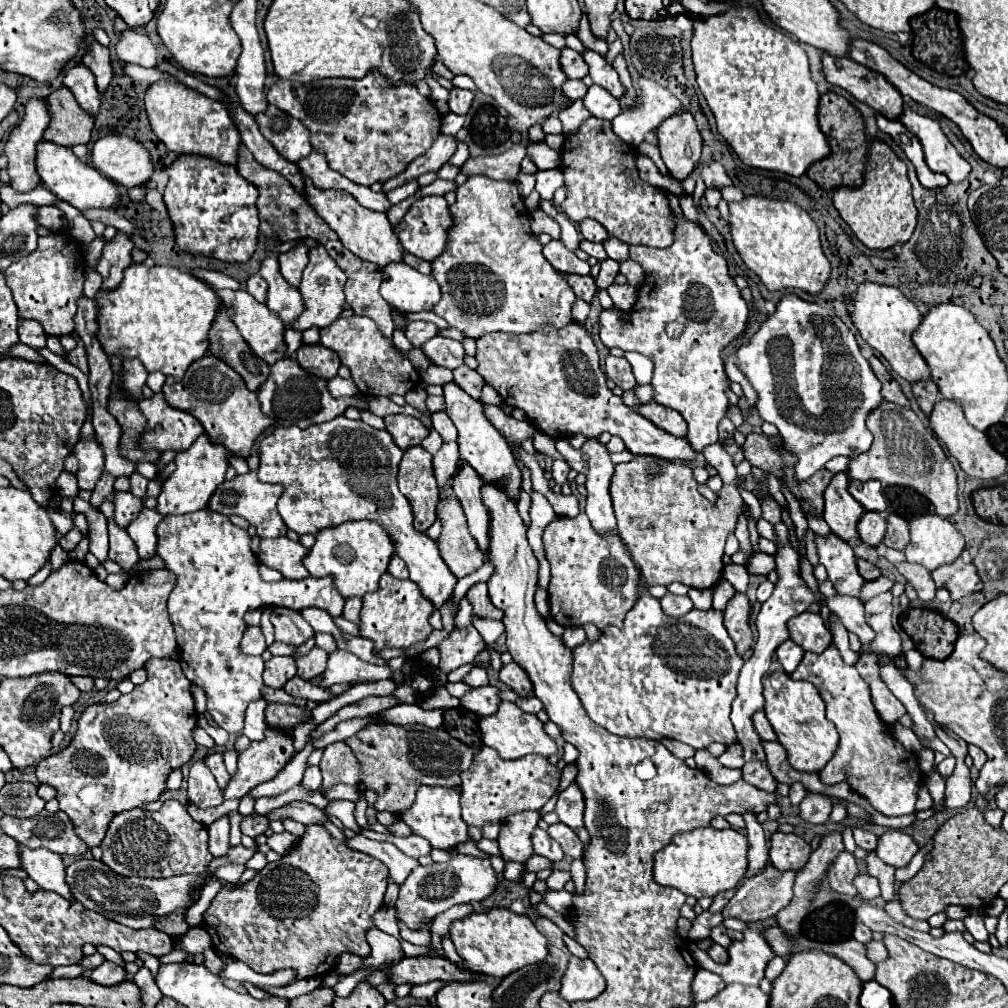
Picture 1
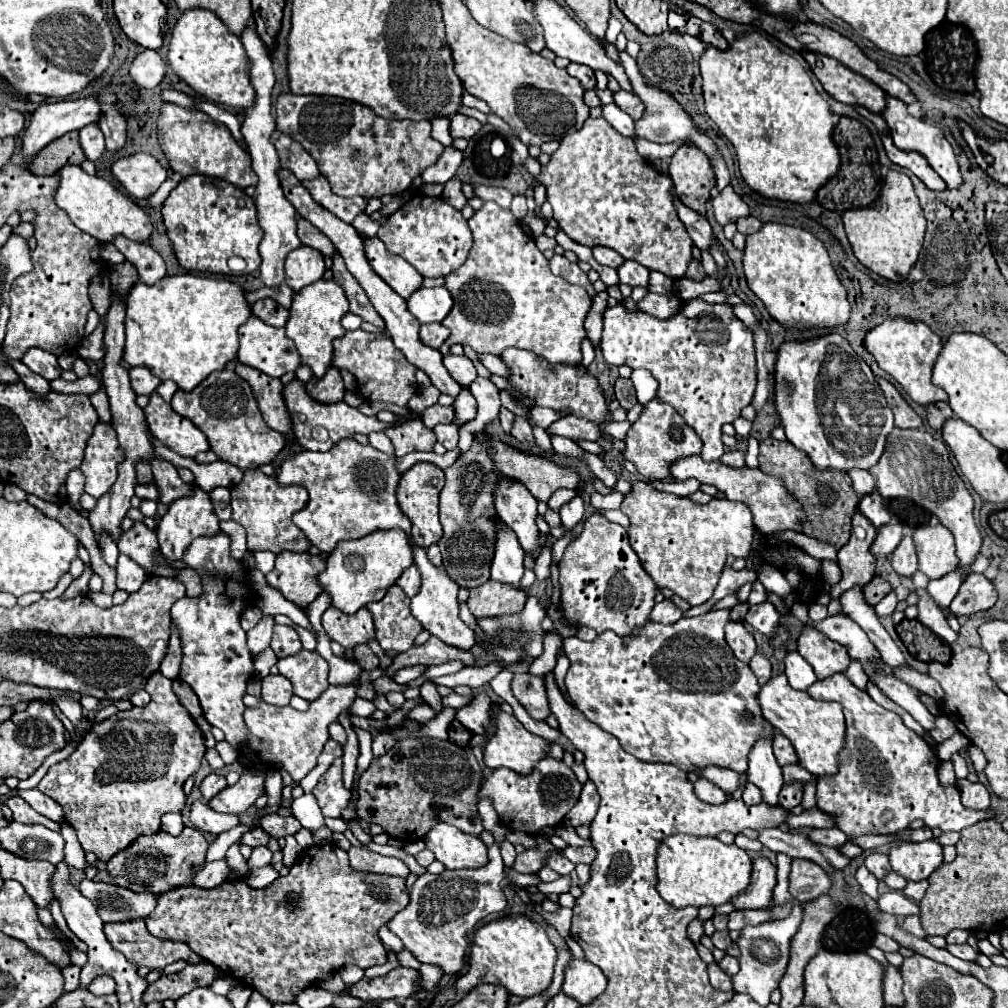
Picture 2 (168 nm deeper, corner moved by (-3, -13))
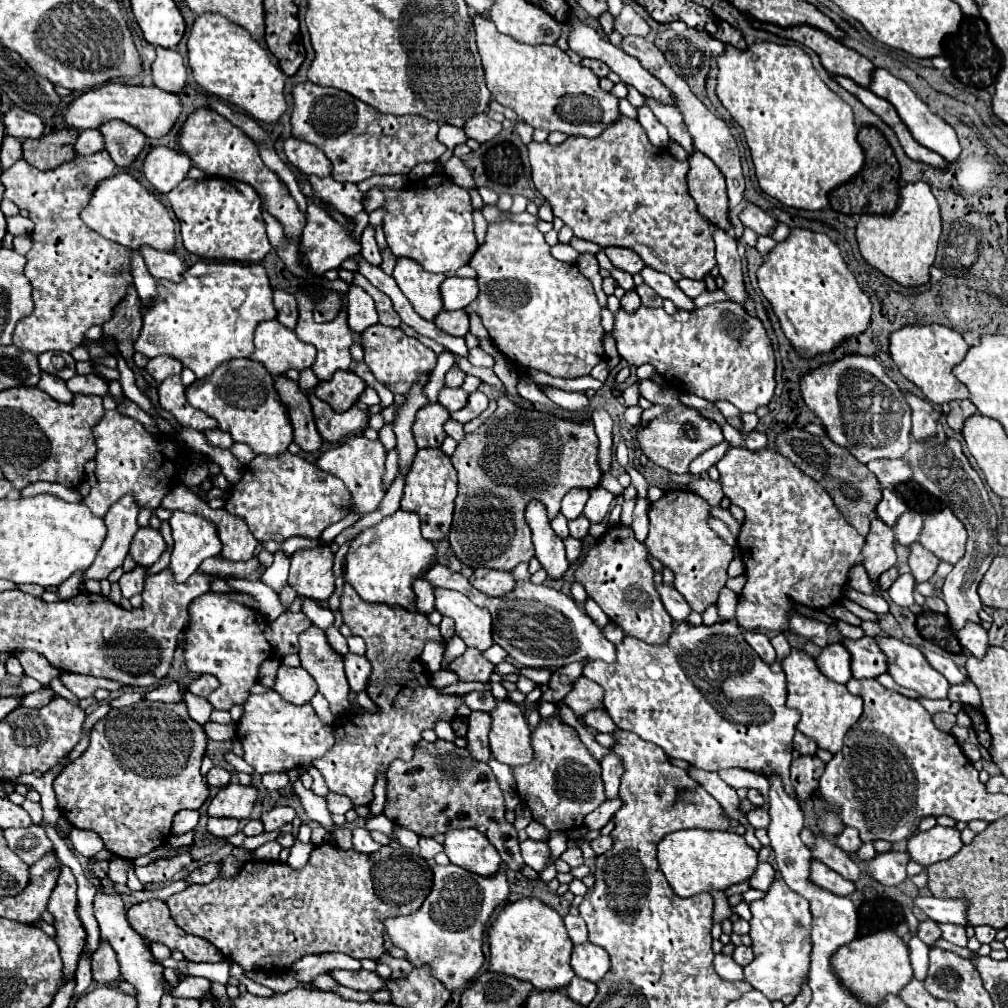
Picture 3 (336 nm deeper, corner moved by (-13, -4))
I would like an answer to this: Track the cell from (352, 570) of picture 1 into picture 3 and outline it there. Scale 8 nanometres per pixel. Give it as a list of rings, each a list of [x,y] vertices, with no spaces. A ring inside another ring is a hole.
[[[398,510],[350,542],[350,550],[344,558],[344,582],[366,602],[412,608],[412,580],[422,576],[432,564],[436,564],[436,548],[430,540],[422,538],[418,516]]]

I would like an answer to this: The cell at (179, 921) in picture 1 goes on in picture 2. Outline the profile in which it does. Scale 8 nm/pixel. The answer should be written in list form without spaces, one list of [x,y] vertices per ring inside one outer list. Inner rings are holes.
[[[320,843],[320,845],[312,845],[308,851],[304,851],[302,859],[292,867],[292,871],[286,877],[278,877],[274,883],[270,883],[264,889],[252,889],[244,879],[230,879],[230,881],[224,881],[222,885],[218,885],[214,889],[198,889],[194,885],[186,885],[186,887],[180,887],[180,889],[170,889],[170,891],[158,895],[158,905],[156,905],[154,913],[150,913],[150,917],[146,917],[146,927],[154,937],[174,939],[174,941],[182,941],[182,943],[190,945],[190,949],[194,953],[198,953],[202,959],[210,961],[220,971],[234,977],[238,983],[260,991],[272,1003],[292,1003],[294,995],[298,991],[314,985],[314,981],[320,975],[330,973],[330,971],[338,971],[340,967],[344,967],[348,963],[354,963],[354,965],[358,965],[362,969],[368,969],[368,967],[374,967],[374,965],[384,965],[386,959],[388,959],[388,953],[386,953],[384,945],[378,939],[378,929],[382,925],[386,925],[398,911],[402,911],[410,903],[408,897],[410,895],[408,895],[408,887],[406,887],[404,877],[386,877],[386,875],[378,875],[378,873],[354,871],[348,865],[348,853],[344,849],[336,847],[334,843]]]

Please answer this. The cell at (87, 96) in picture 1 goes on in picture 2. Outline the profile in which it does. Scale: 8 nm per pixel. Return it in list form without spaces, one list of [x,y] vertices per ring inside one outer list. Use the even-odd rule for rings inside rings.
[[[86,125],[80,129],[80,143],[88,161],[98,161],[104,153],[104,137],[98,125]]]

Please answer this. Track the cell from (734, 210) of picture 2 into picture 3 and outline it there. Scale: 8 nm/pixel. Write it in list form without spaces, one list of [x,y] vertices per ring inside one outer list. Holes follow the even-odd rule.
[[[744,200],[742,202],[742,212],[738,214],[740,222],[748,228],[752,228],[756,234],[770,234],[770,230],[774,228],[776,220],[772,216],[768,216],[764,210],[760,210],[756,204]]]

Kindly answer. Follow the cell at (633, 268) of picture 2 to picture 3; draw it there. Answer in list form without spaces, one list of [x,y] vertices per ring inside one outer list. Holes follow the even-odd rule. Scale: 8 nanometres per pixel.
[[[644,266],[640,270],[640,276],[644,278],[644,284],[648,284],[652,290],[656,290],[656,294],[660,294],[662,298],[672,300],[680,310],[694,310],[692,300],[676,286],[676,282],[668,274]]]

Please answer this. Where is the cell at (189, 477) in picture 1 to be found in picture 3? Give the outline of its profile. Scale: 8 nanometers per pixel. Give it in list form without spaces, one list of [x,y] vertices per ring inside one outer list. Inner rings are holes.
[[[176,510],[168,522],[174,538],[170,570],[174,572],[174,580],[182,582],[198,570],[202,560],[218,556],[222,544],[216,524],[200,514],[184,514]]]

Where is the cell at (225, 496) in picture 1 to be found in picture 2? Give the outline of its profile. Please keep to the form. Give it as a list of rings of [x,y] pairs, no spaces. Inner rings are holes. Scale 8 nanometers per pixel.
[[[246,469],[244,479],[232,487],[232,519],[238,521],[248,537],[248,551],[272,551],[272,553],[282,553],[282,551],[294,551],[302,553],[308,551],[310,541],[306,541],[306,535],[290,521],[290,517],[298,511],[304,509],[308,501],[306,487],[300,485],[278,485],[274,477],[264,475],[260,469]]]

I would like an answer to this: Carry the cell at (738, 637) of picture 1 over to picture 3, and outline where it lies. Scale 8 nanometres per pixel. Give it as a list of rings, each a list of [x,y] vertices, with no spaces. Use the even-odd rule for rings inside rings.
[[[748,630],[744,632],[744,640],[754,648],[754,652],[768,664],[774,664],[774,658],[776,658],[776,652],[768,640],[768,636],[764,632],[756,632],[756,630]]]

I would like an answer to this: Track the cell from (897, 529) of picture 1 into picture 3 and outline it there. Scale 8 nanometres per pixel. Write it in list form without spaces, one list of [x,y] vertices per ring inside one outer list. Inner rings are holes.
[[[914,542],[910,546],[910,556],[908,556],[908,566],[910,566],[910,572],[912,576],[916,578],[916,582],[926,582],[930,580],[930,576],[936,572],[936,566],[938,566],[938,558],[926,550],[922,544]]]

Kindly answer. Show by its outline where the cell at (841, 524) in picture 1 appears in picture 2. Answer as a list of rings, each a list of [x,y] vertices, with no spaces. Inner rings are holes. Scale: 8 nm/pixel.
[[[854,513],[852,519],[852,537],[838,551],[838,565],[842,569],[842,579],[830,587],[830,597],[838,599],[846,589],[858,585],[860,589],[872,581],[876,569],[876,557],[870,553],[870,545],[876,539],[876,527],[862,517],[862,513]]]

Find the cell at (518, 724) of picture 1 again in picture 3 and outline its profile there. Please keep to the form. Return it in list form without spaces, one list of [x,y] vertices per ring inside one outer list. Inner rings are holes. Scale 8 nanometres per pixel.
[[[491,682],[491,693],[498,706],[490,712],[492,730],[490,730],[490,750],[492,756],[508,766],[528,764],[534,758],[534,750],[530,744],[532,730],[528,726],[526,714],[504,701],[507,697],[505,688],[497,682]]]

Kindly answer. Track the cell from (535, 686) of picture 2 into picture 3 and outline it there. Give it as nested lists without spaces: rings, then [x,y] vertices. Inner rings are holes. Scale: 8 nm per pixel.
[[[580,676],[574,680],[572,690],[564,696],[562,702],[568,708],[572,708],[576,716],[582,716],[584,712],[588,712],[592,708],[604,708],[602,706],[602,694],[604,694],[604,690],[600,686],[596,686],[596,682]]]

